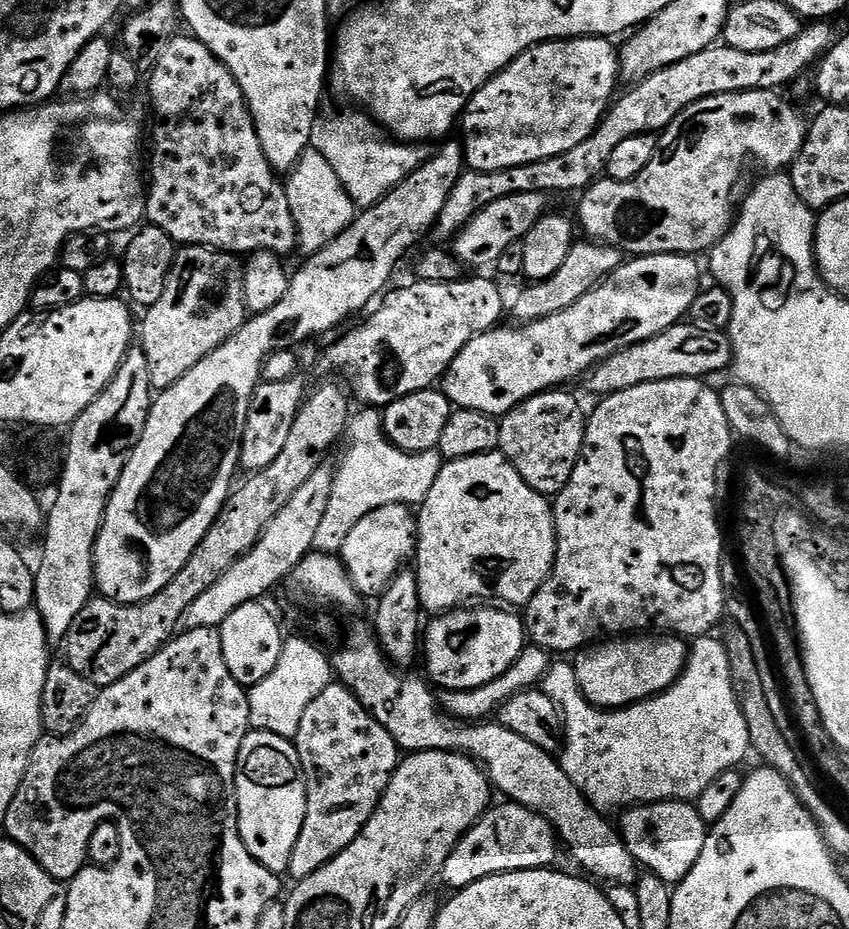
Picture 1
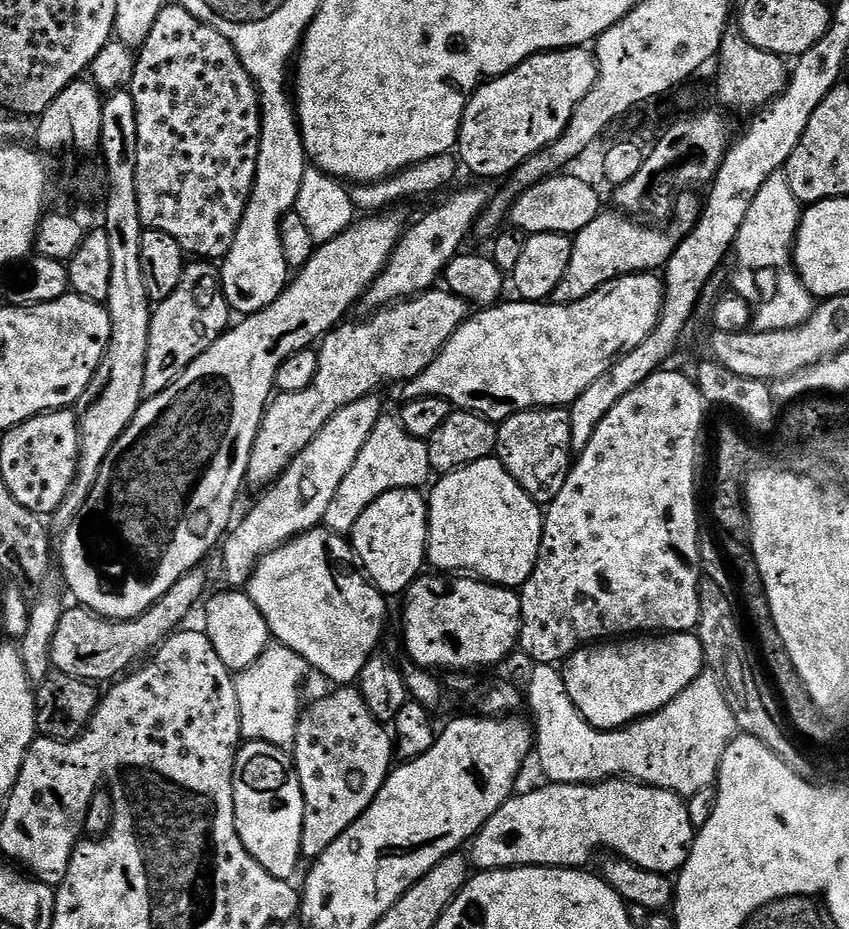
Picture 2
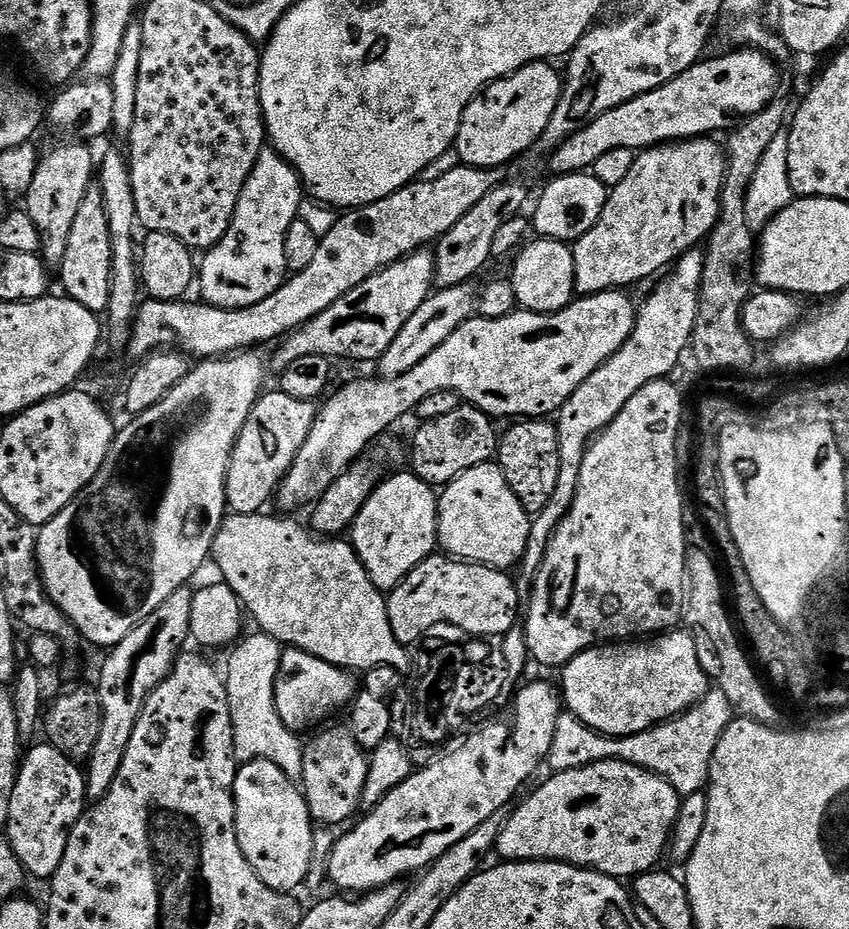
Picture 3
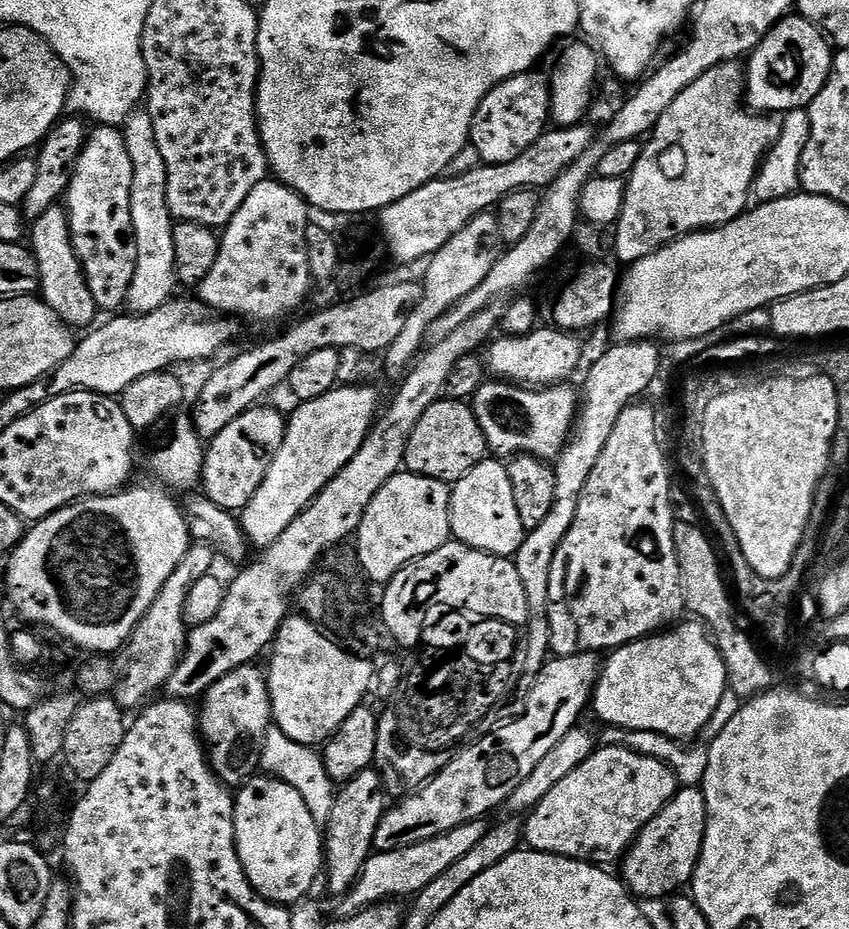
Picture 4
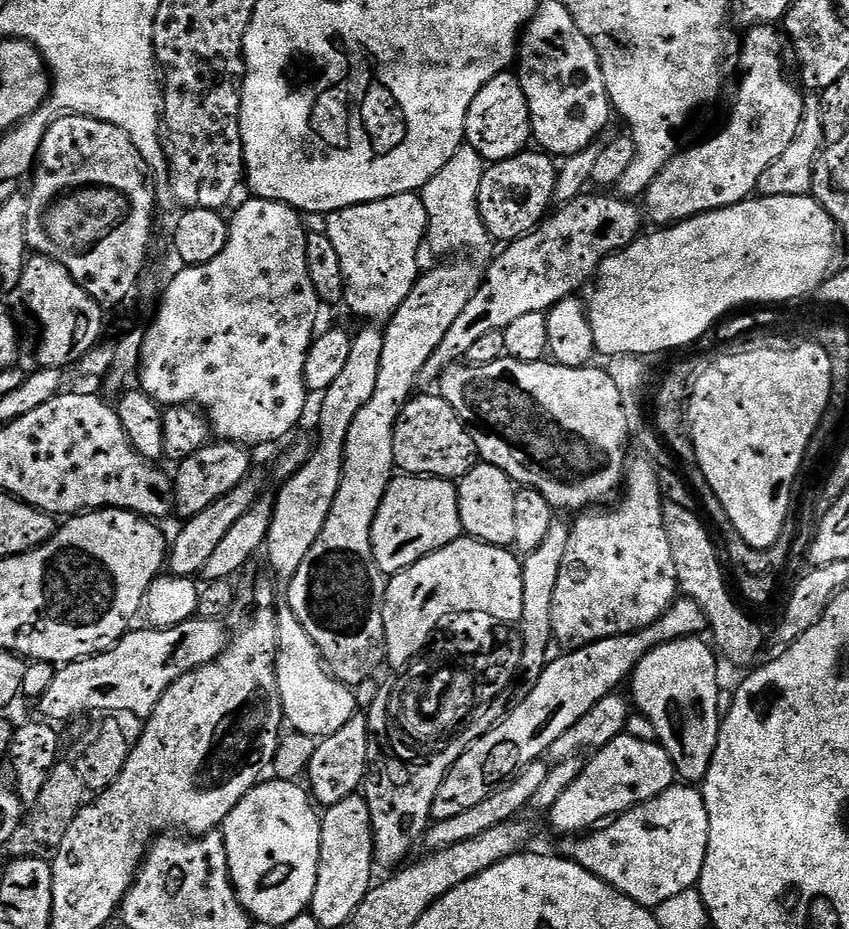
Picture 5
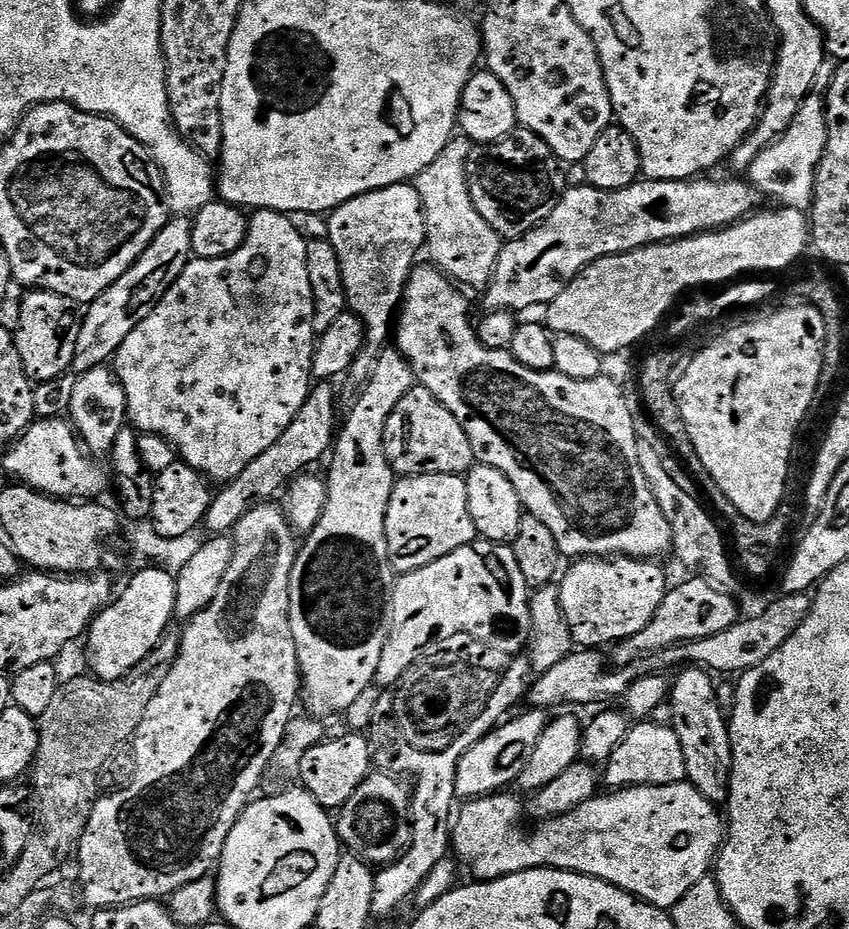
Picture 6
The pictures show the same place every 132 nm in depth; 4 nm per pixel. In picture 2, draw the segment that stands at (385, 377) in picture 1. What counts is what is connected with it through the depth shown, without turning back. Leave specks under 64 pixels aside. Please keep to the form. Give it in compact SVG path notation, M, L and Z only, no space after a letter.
M429 290L401 300L389 307L371 313L369 320L361 324L341 323L323 337L318 351L318 374L314 374L314 382L301 392L282 392L273 395L269 405L264 409L264 417L260 423L258 434L254 438L254 450L250 450L250 466L247 483L263 489L272 486L291 465L295 456L303 451L308 443L319 433L326 422L337 414L344 406L358 401L380 390L387 380L407 382L413 380L446 346L446 342L459 330L460 325L469 319L470 308L465 300L447 290Z

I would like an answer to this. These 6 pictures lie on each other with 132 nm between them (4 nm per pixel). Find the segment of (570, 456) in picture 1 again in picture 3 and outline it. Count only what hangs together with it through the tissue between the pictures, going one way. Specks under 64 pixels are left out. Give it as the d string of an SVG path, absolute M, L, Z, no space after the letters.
M524 418L498 440L498 463L510 490L522 502L529 514L546 510L546 502L554 498L554 486L558 486L558 430L548 418Z

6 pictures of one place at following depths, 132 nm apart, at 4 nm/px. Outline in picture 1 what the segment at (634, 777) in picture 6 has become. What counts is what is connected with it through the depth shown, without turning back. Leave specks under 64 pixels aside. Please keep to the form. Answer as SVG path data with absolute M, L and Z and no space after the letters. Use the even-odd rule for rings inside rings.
M667 800L657 804L633 804L619 813L618 831L641 869L654 873L670 885L677 885L694 870L702 846L706 846L709 825L698 814L695 803ZM500 802L497 806L489 807L488 811L480 817L480 821L471 828L454 846L450 858L446 858L442 880L459 890L478 882L482 878L490 878L494 874L503 872L521 872L522 870L534 870L535 868L552 868L556 860L556 848L558 849L558 837L546 818L542 818L537 812L531 812L521 804Z

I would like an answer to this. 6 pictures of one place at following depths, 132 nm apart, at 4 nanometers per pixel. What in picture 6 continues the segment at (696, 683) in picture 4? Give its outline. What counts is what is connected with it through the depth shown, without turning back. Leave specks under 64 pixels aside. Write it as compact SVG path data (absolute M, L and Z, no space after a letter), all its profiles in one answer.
M688 666L680 674L670 688L671 727L675 728L678 740L682 742L682 754L686 754L687 783L693 784L710 803L727 805L732 777L732 747L725 709L724 712L720 709L720 700L712 685L713 677L705 669Z

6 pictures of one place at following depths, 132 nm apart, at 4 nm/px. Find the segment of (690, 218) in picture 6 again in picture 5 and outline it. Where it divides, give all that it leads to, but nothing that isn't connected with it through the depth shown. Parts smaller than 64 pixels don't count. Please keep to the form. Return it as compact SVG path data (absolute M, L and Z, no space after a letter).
M585 194L568 204L560 204L536 231L529 232L521 240L511 241L505 247L508 249L489 266L488 273L486 271L483 273L480 286L472 295L472 300L466 302L466 310L462 310L462 314L454 318L454 326L450 326L446 338L442 338L438 350L434 350L430 358L426 358L426 366L422 366L420 371L419 383L421 385L435 385L445 368L467 357L470 346L474 346L478 338L483 338L491 332L504 332L515 319L525 317L526 314L547 313L549 308L553 308L567 296L579 293L581 291L579 288L588 279L589 283L597 275L600 264L606 257L613 256L614 253L627 248L641 235L640 216L642 220L642 212L639 207L636 209L632 205L635 203L631 199L621 198L616 194L600 195L604 196Z

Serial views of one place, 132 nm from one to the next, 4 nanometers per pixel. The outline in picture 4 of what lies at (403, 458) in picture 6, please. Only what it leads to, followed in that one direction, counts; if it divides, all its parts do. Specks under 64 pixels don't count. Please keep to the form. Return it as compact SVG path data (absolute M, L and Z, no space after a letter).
M442 398L434 402L434 406L430 406L422 418L418 418L418 426L414 426L414 434L410 434L410 442L406 446L404 468L451 486L483 462L489 452L482 426L478 426L471 403Z

